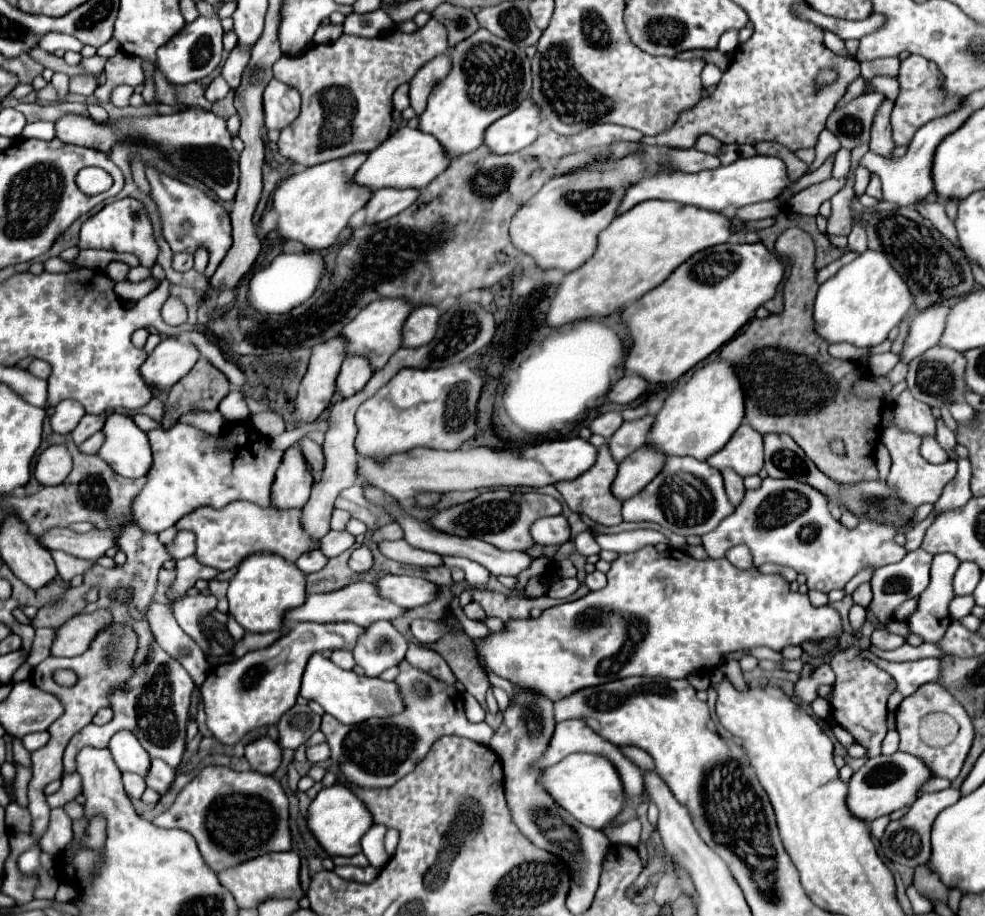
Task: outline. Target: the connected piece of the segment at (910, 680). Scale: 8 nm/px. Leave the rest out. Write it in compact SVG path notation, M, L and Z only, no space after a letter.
M862 650L861 657L873 660L877 666L887 670L895 678L897 690L903 696L911 696L919 686L937 680L937 674L939 674L939 660L937 658L925 658L925 660L915 660L915 662L893 664L893 662L877 658L869 650Z

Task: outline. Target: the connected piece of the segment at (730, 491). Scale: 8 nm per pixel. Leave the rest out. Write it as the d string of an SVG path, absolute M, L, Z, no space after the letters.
M723 470L721 472L725 478L725 490L727 490L727 498L733 506L739 506L739 502L745 496L745 486L743 486L743 478L739 474L735 474L733 470Z

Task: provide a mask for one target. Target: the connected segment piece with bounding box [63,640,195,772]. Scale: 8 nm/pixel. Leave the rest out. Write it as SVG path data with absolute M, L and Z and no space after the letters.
M153 640L147 660L139 666L133 666L131 678L109 694L109 704L115 714L113 720L101 728L83 728L71 738L63 756L65 772L75 772L75 756L81 748L107 748L111 736L119 730L133 732L151 758L161 758L169 766L177 768L185 754L185 726L189 720L189 698L193 688L195 684L185 668L175 658L165 654Z

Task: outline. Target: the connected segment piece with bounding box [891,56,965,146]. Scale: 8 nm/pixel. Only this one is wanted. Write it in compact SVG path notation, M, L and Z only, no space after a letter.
M909 56L907 60L901 62L901 70L899 70L899 94L895 100L895 108L891 114L891 126L893 126L893 142L895 146L909 146L911 138L915 136L915 132L925 126L929 120L935 118L943 118L951 112L955 112L961 104L963 104L963 96L955 96L949 94L943 86L943 74L937 68L935 62L923 58L923 56Z

